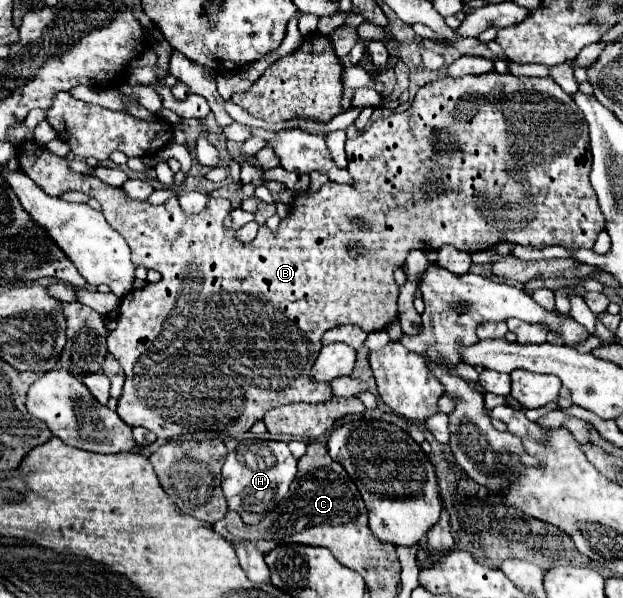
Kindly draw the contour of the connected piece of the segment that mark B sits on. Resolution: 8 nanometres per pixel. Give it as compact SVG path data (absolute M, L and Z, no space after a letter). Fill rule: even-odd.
M490 72L484 76L466 76L466 78L440 78L434 82L424 84L410 108L406 112L390 114L384 118L378 118L372 128L362 132L354 140L346 140L346 154L348 154L348 172L354 178L352 186L344 184L334 184L326 182L316 194L304 192L296 196L296 204L290 206L290 216L282 220L278 236L274 236L268 228L260 228L256 238L250 244L236 244L232 240L234 230L224 230L224 218L230 216L230 202L226 198L210 198L208 208L196 216L188 216L180 210L178 198L170 198L160 206L152 206L148 202L138 202L138 200L128 200L128 196L122 192L122 188L114 188L108 184L102 184L102 180L94 176L84 176L78 172L72 172L68 168L68 160L60 158L52 152L48 152L44 146L36 142L22 142L16 148L16 160L20 168L50 196L60 196L62 192L68 190L78 190L88 194L90 198L96 198L102 204L102 214L108 220L108 224L128 242L132 250L132 260L134 266L144 266L158 270L162 274L160 282L148 284L140 290L132 290L126 296L122 296L120 306L118 306L118 326L114 332L108 336L108 350L114 354L114 358L122 364L126 372L126 382L124 390L118 398L118 408L116 414L128 424L128 426L144 426L152 430L158 438L166 440L170 436L178 434L188 434L188 432L208 432L212 430L214 434L224 434L238 438L246 434L254 422L262 420L266 412L272 408L292 404L292 402L326 402L332 398L330 394L330 384L318 384L310 380L310 368L314 360L318 358L318 352L322 348L322 334L334 326L340 324L358 324L364 332L378 332L390 326L398 318L398 284L394 280L394 268L402 266L408 252L414 248L420 250L438 250L446 244L462 250L462 252L480 252L488 250L500 242L512 242L512 244L522 244L522 246L532 246L532 248L546 248L546 246L562 246L568 250L576 248L592 248L598 234L604 230L604 216L598 208L598 200L594 196L592 184L588 180L590 174L590 146L588 146L588 128L586 120L580 112L580 108L574 104L574 100L548 76L542 78L528 78L528 76L514 76L514 74L498 74ZM352 218L362 218L364 228L354 224ZM352 244L364 244L368 250L366 256L352 256L350 246Z

